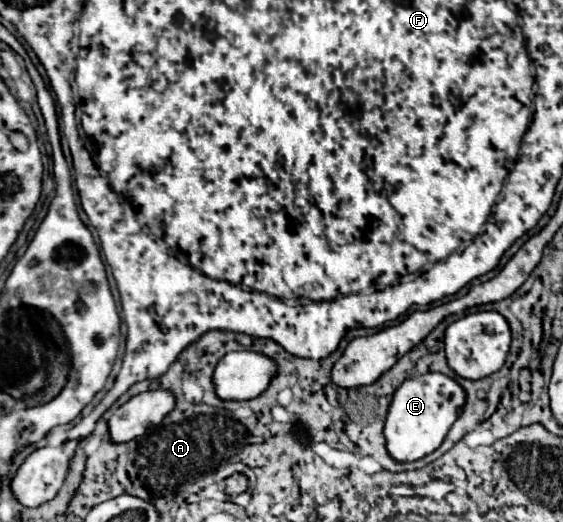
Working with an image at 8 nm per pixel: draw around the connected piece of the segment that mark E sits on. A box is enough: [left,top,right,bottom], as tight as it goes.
[383,373,465,463]

